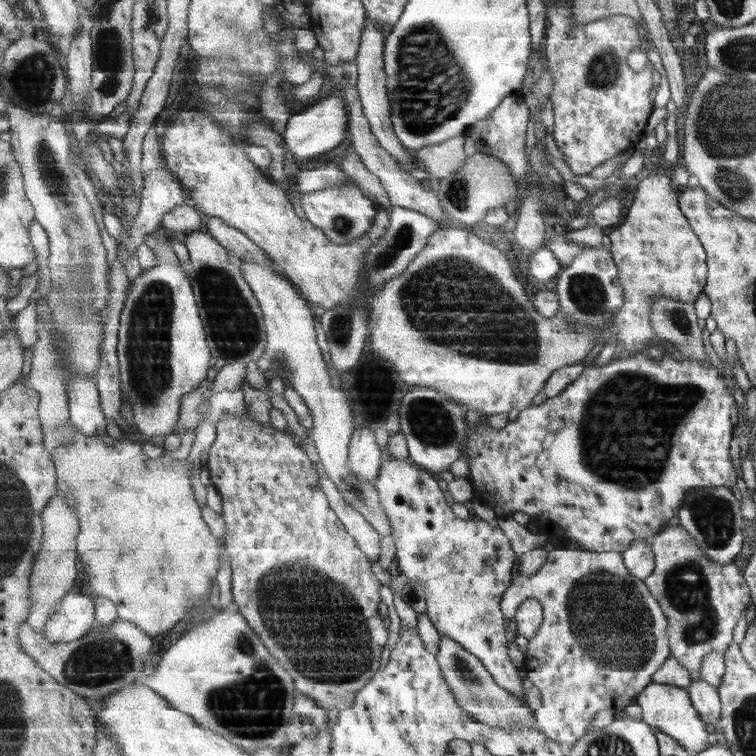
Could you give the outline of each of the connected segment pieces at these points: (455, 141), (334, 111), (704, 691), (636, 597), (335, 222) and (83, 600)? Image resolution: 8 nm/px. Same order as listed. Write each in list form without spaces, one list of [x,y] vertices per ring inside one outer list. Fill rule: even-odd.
[[[459,136],[441,144],[424,146],[415,151],[414,162],[431,177],[439,180],[452,176],[468,160],[465,137]]]
[[[335,89],[332,95],[326,99],[316,101],[305,108],[302,107],[302,110],[289,116],[286,131],[283,134],[284,144],[293,157],[297,157],[297,160],[309,161],[313,156],[325,154],[347,140],[349,138],[349,125],[348,104],[345,97]]]
[[[698,679],[690,681],[687,694],[701,722],[704,722],[708,727],[717,725],[721,707],[716,687]]]
[[[555,545],[554,548],[549,551],[548,559],[546,560],[546,563],[533,575],[533,576],[525,576],[524,574],[520,574],[512,578],[511,586],[508,588],[508,590],[505,591],[504,598],[501,601],[501,608],[504,612],[504,615],[508,619],[514,619],[516,617],[517,611],[519,610],[519,607],[521,604],[523,604],[528,598],[537,598],[538,601],[543,605],[544,608],[544,621],[541,625],[541,628],[538,630],[538,634],[535,635],[533,638],[529,639],[528,642],[528,655],[525,657],[525,663],[524,663],[524,669],[526,670],[526,676],[535,686],[539,687],[539,690],[542,694],[542,701],[544,702],[542,704],[541,708],[538,708],[535,711],[537,722],[540,726],[540,730],[542,730],[551,740],[554,740],[558,745],[562,746],[562,748],[565,750],[573,744],[576,743],[577,739],[580,739],[581,736],[584,735],[584,733],[587,731],[587,729],[590,728],[591,719],[593,718],[593,715],[601,709],[606,708],[613,708],[613,710],[618,711],[624,709],[632,700],[634,700],[634,697],[638,692],[641,692],[642,688],[645,688],[646,684],[649,684],[652,682],[652,674],[661,666],[661,664],[667,659],[667,657],[670,656],[670,650],[668,647],[668,640],[666,635],[666,618],[665,615],[662,613],[662,610],[659,608],[659,605],[657,604],[657,601],[650,595],[650,592],[648,591],[648,588],[643,584],[642,580],[639,580],[638,578],[635,578],[634,576],[631,576],[629,572],[627,572],[627,569],[624,567],[622,556],[620,553],[615,551],[609,551],[609,552],[589,552],[587,550],[581,550],[581,549],[562,549],[561,547]]]
[[[349,183],[337,187],[327,187],[302,195],[300,204],[311,221],[320,228],[333,242],[337,244],[351,244],[353,240],[361,238],[374,225],[380,209],[357,185]]]
[[[77,587],[56,606],[56,614],[52,614],[45,636],[52,643],[70,643],[83,638],[97,622],[94,596]]]

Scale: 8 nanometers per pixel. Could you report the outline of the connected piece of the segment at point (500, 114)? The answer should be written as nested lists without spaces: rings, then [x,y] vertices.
[[[516,93],[504,98],[504,102],[489,115],[489,118],[472,125],[467,135],[475,142],[477,152],[493,155],[505,161],[509,165],[513,177],[523,181],[531,174],[527,152],[525,152],[529,118],[531,118],[531,112],[525,104],[525,100]]]

